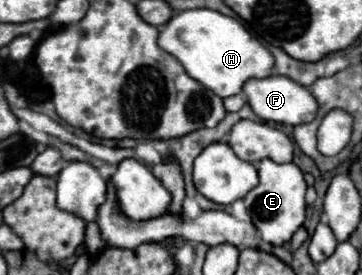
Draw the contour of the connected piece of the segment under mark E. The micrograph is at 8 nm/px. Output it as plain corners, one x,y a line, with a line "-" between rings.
269,158
259,162
259,184
243,198
251,222
261,232
261,238
273,246
283,246
291,240
297,228
305,220
305,190
307,184
303,180
303,172
293,164
277,164

